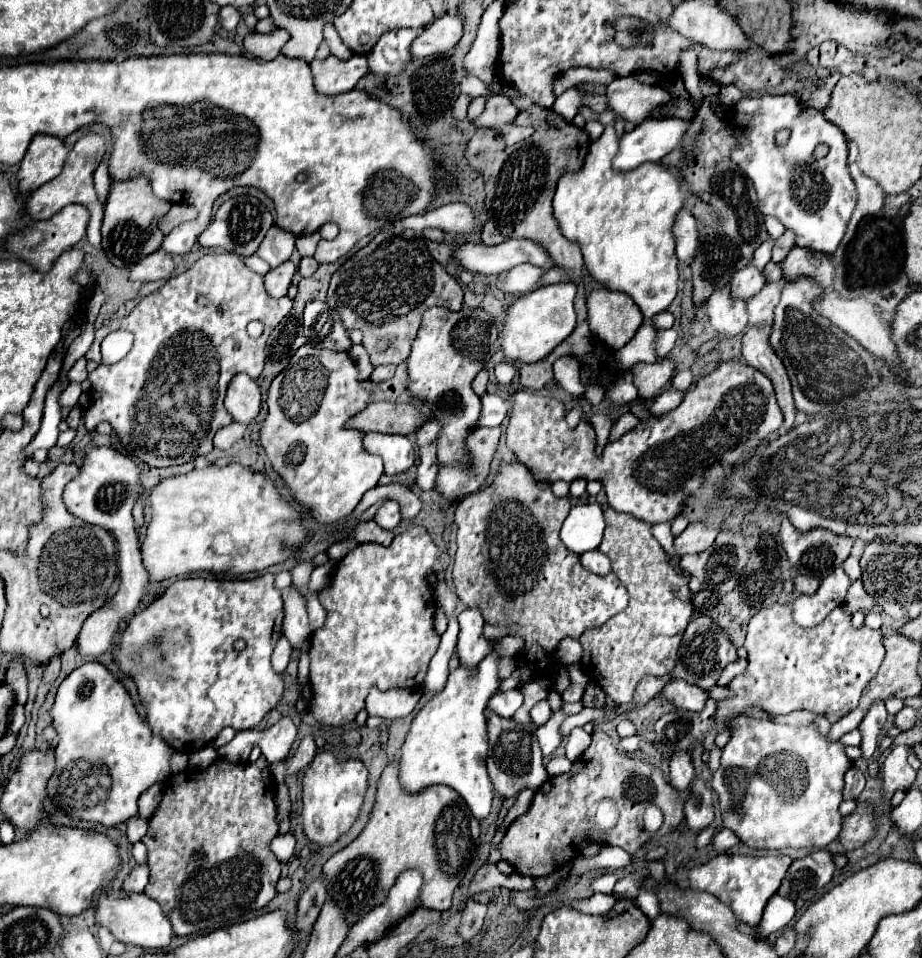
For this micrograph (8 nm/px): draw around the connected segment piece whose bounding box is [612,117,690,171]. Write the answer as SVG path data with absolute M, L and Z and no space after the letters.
M650 119L640 123L632 133L620 139L620 151L612 165L618 171L636 169L648 161L660 161L682 145L690 121L684 119Z

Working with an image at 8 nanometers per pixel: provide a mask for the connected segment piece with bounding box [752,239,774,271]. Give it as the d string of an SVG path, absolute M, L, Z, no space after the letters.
M768 239L768 241L764 241L764 245L760 245L760 247L754 251L754 259L752 259L752 263L754 263L760 271L762 271L764 265L770 261L772 247L774 247L774 239Z

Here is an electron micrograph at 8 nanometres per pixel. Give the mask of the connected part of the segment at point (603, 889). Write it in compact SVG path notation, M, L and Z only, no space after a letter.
M602 873L600 877L596 877L592 881L592 891L600 891L600 893L612 893L616 885L616 875L614 873Z

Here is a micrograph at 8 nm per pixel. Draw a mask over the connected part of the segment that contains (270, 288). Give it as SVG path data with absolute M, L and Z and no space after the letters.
M286 261L280 267L270 269L264 275L264 289L266 289L266 293L270 297L284 297L288 287L290 287L290 283L292 283L294 271L296 271L296 265L292 261Z

